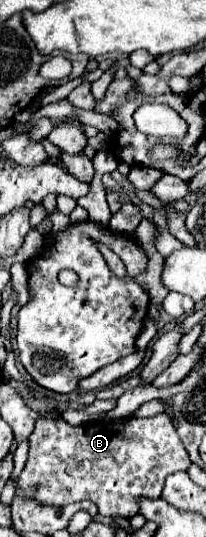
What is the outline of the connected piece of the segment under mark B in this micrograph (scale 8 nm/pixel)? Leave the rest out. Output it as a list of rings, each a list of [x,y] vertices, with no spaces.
[[[154,415],[144,419],[124,419],[124,421],[94,421],[86,425],[72,427],[62,417],[42,419],[28,437],[30,453],[28,461],[16,479],[16,491],[38,501],[40,505],[68,505],[82,499],[90,499],[98,505],[100,515],[106,517],[132,517],[138,513],[136,497],[158,499],[162,495],[164,479],[170,473],[186,471],[190,467],[190,457],[178,437],[174,421],[166,415]]]

